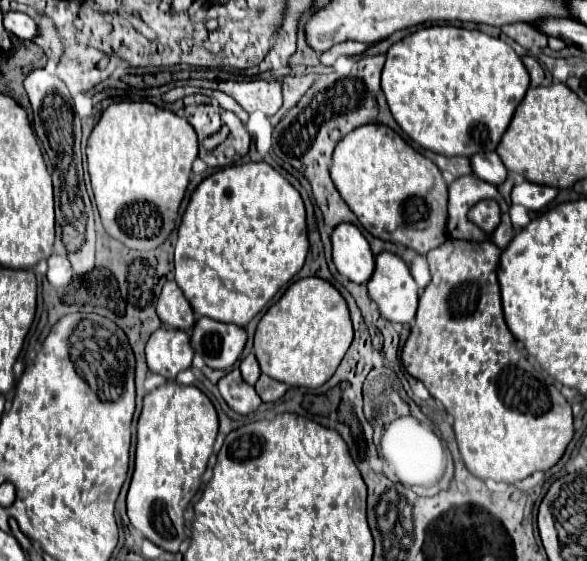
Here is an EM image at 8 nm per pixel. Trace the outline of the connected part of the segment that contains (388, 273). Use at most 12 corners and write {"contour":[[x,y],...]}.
{"contour":[[379,253],[367,283],[385,319],[411,325],[419,289],[407,263]]}

